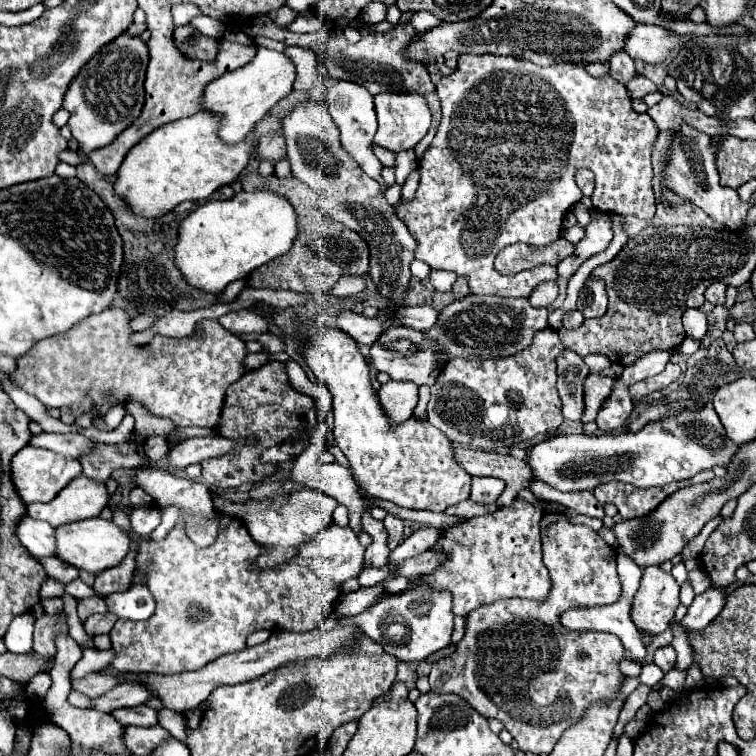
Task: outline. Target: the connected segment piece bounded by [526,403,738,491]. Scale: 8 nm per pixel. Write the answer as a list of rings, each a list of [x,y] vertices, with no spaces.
[[[706,403],[700,411],[684,409],[670,417],[646,423],[644,429],[636,433],[622,431],[616,435],[604,433],[552,437],[530,447],[526,451],[526,463],[538,481],[546,483],[542,473],[548,473],[550,487],[552,483],[556,483],[556,479],[558,483],[566,483],[570,477],[574,477],[574,491],[594,491],[598,485],[608,481],[624,481],[636,487],[662,487],[668,483],[686,481],[696,473],[712,469],[716,465],[728,467],[736,451],[738,445],[726,439],[726,431],[714,407]]]

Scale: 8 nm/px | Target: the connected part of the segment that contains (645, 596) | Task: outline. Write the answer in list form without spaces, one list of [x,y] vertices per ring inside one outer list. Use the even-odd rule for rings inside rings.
[[[646,567],[640,589],[632,601],[632,621],[636,627],[650,633],[666,631],[680,605],[678,593],[680,585],[672,573],[662,571],[660,567]]]

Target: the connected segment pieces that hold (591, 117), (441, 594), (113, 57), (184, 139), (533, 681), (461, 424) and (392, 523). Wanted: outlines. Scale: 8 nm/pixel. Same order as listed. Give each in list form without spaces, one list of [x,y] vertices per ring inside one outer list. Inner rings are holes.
[[[462,55],[458,61],[458,67],[452,75],[446,75],[440,79],[436,85],[438,97],[442,101],[442,121],[438,127],[438,133],[426,151],[424,159],[420,161],[420,187],[410,201],[400,201],[394,211],[398,219],[408,227],[412,237],[416,239],[416,259],[424,261],[430,265],[430,269],[444,269],[452,271],[458,277],[466,277],[470,285],[472,295],[500,295],[500,297],[530,297],[534,287],[538,287],[542,281],[552,281],[556,279],[556,267],[554,265],[538,265],[536,269],[522,271],[516,275],[500,275],[494,269],[494,259],[500,249],[512,243],[528,243],[534,247],[546,247],[554,243],[560,237],[562,229],[562,217],[568,213],[568,209],[582,199],[582,191],[578,189],[574,175],[578,169],[588,169],[596,175],[596,189],[592,193],[592,203],[598,211],[602,213],[620,213],[620,215],[636,215],[640,219],[650,221],[656,211],[656,199],[654,199],[654,189],[652,189],[652,147],[658,137],[658,129],[654,127],[654,121],[648,113],[636,113],[632,107],[632,99],[626,91],[624,85],[614,81],[610,75],[606,77],[590,77],[582,65],[576,63],[560,63],[558,67],[538,67],[534,63],[526,63],[522,59],[514,57],[494,57],[494,55]]]
[[[412,581],[412,585],[402,593],[390,593],[364,613],[339,620],[340,626],[356,625],[376,643],[384,647],[386,653],[398,657],[400,661],[422,661],[428,655],[444,649],[452,641],[454,633],[454,613],[452,595],[446,589],[434,589],[426,583]]]
[[[126,33],[114,39],[114,43],[108,43],[90,63],[82,69],[82,75],[70,83],[70,91],[66,91],[64,109],[70,111],[70,129],[74,139],[80,143],[80,149],[84,153],[108,147],[124,129],[128,129],[142,113],[144,107],[144,75],[148,67],[148,47],[138,37],[128,37]]]
[[[198,111],[192,117],[166,123],[146,135],[128,151],[122,167],[118,169],[118,181],[114,183],[116,193],[126,199],[128,207],[136,215],[148,219],[160,217],[182,201],[204,201],[220,187],[232,185],[248,165],[258,139],[266,135],[284,135],[282,119],[268,115],[256,123],[254,131],[244,141],[228,145],[218,135],[220,121],[220,113]]]
[[[546,511],[540,521],[540,535],[544,565],[552,579],[550,597],[544,603],[504,599],[490,607],[478,607],[478,611],[472,611],[466,617],[466,635],[456,645],[456,651],[432,663],[430,687],[436,693],[462,695],[486,719],[494,717],[502,721],[504,729],[510,731],[524,753],[532,751],[538,755],[550,755],[562,733],[582,721],[594,703],[612,701],[626,677],[618,667],[620,661],[624,661],[624,645],[614,633],[570,631],[560,623],[560,617],[570,609],[616,603],[622,597],[622,585],[616,573],[616,551],[606,545],[594,529],[568,523],[564,513]]]
[[[546,327],[534,333],[530,347],[510,357],[448,359],[432,387],[428,423],[438,427],[454,445],[472,445],[480,451],[504,451],[540,433],[554,431],[564,421],[556,389],[556,359],[562,351],[558,333]],[[482,443],[492,443],[492,447]]]
[[[388,513],[384,519],[384,527],[388,531],[388,545],[390,545],[390,549],[395,549],[404,537],[404,519]]]

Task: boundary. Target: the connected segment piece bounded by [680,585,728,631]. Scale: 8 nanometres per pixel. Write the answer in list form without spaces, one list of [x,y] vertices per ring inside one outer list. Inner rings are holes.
[[[710,585],[704,593],[696,595],[692,605],[688,607],[686,617],[680,621],[680,625],[684,629],[692,629],[692,631],[700,631],[702,627],[706,627],[724,607],[726,603],[726,587],[714,587]]]

